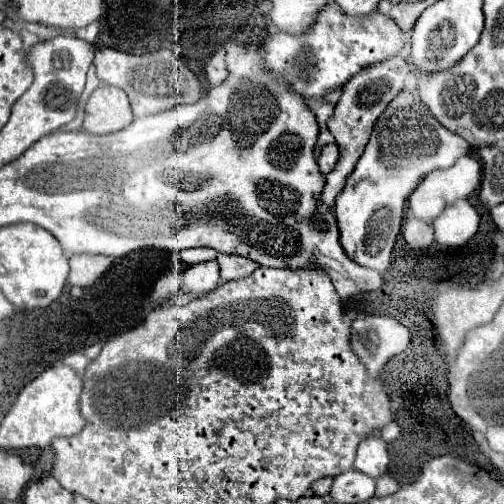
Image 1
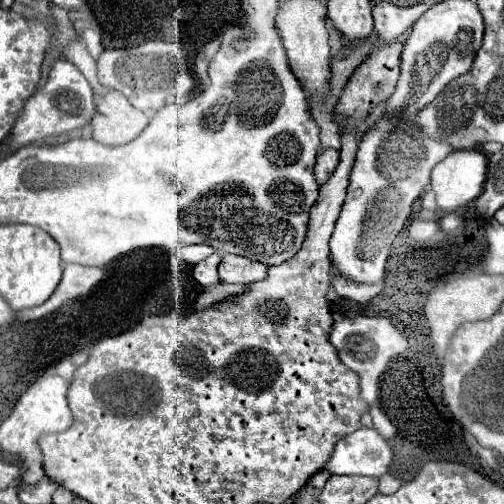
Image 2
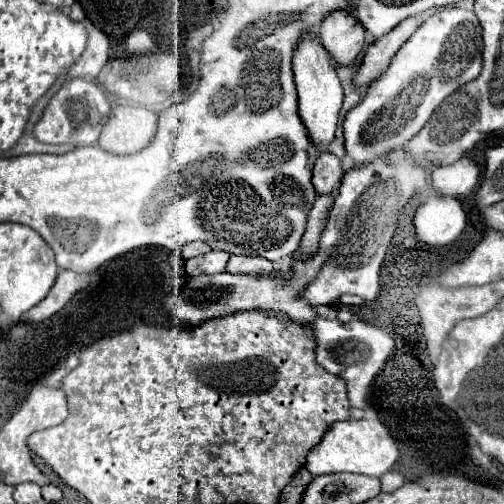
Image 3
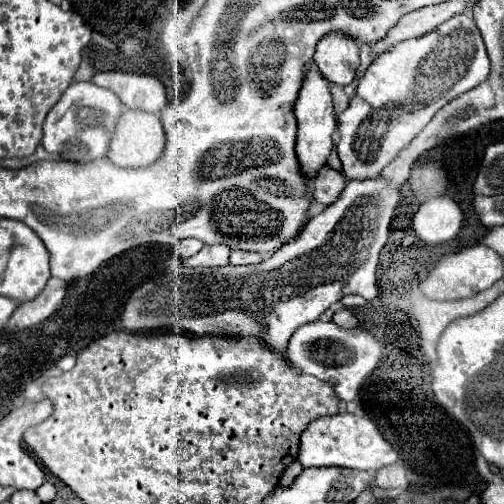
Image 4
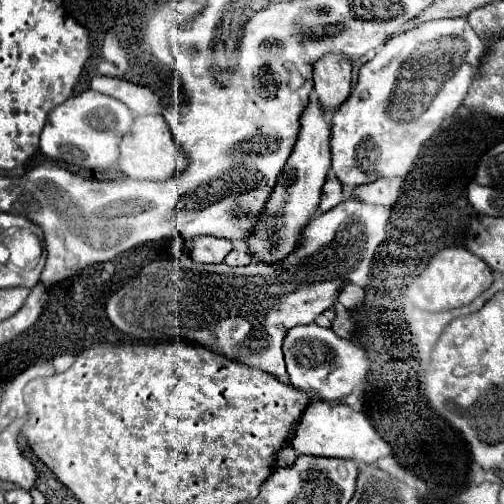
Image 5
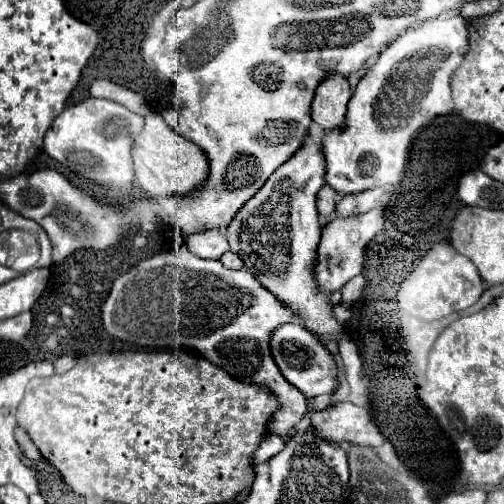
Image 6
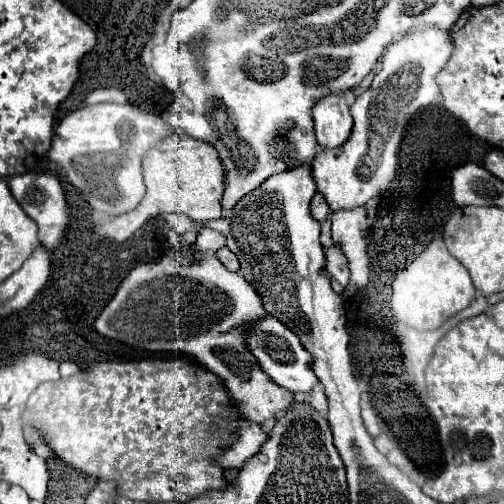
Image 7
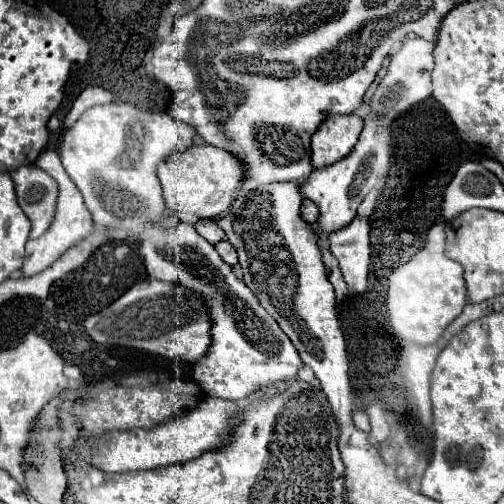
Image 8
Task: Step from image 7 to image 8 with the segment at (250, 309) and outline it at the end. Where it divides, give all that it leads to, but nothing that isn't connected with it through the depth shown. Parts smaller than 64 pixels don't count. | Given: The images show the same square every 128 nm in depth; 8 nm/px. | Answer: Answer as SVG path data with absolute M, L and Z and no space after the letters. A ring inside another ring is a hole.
M152 276L138 280L116 302L112 302L102 312L88 316L82 324L88 336L98 344L136 348L188 362L204 358L212 344L212 320L204 300L200 300L196 292L188 292L188 288L180 288L178 284L164 284Z

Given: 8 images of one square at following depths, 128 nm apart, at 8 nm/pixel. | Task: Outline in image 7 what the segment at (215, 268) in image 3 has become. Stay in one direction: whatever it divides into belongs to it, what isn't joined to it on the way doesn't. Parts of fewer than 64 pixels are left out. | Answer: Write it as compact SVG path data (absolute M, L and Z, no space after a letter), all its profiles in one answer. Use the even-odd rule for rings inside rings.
M202 228L198 232L198 240L194 244L194 248L200 250L200 252L216 252L216 250L220 250L224 246L226 246L224 236L220 232L216 232L216 230L210 230L210 228Z

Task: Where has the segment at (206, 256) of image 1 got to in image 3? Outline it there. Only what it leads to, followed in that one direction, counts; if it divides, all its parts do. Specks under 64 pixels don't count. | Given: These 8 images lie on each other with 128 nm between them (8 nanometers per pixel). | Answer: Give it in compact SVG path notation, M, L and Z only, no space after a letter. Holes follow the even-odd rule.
M190 242L190 244L186 244L184 250L182 250L182 258L188 260L188 258L194 258L194 256L198 256L198 254L206 254L208 250L210 250L210 246L208 246L206 242Z

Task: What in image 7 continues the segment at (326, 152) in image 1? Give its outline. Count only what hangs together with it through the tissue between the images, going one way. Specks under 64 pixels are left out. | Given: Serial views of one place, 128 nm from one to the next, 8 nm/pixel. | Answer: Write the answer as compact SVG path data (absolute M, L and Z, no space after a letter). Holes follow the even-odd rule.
M318 192L314 194L314 198L312 198L312 216L318 220L318 222L322 222L322 220L326 220L326 216L330 214L330 208L328 208L328 202L324 200L324 196L320 196Z

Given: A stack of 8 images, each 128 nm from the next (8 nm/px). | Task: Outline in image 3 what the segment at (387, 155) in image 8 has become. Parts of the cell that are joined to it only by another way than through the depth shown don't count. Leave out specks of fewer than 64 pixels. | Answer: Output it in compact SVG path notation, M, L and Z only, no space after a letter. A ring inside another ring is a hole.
M464 8L438 10L392 58L390 68L378 78L366 98L344 120L346 152L356 164L370 162L414 138L434 108L464 82L482 70L482 26L474 12Z

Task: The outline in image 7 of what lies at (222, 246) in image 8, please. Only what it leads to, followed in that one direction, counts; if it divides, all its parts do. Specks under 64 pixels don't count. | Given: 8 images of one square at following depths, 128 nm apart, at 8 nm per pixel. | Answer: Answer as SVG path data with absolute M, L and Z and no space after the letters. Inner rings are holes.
M220 248L218 252L216 252L216 256L218 256L218 260L228 268L228 270L232 270L232 272L238 272L238 268L240 268L240 264L238 264L238 258L228 250L228 248Z

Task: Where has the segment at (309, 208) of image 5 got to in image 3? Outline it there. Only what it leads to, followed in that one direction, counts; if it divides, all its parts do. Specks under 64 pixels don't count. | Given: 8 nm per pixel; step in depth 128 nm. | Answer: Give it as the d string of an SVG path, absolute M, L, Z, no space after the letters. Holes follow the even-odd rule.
M304 34L302 40L298 40L294 58L292 58L292 70L294 70L296 88L298 88L300 118L306 126L312 142L326 146L334 140L338 112L340 112L342 100L344 100L344 90L342 90L340 78L336 74L336 68L332 66L332 58L324 52L324 48L320 48L320 40L316 40L316 36Z

